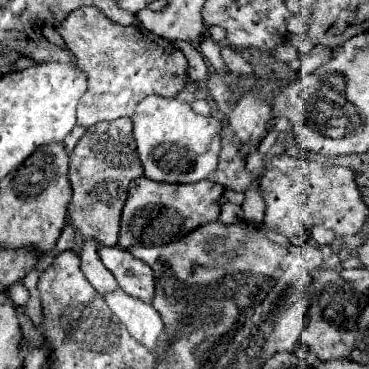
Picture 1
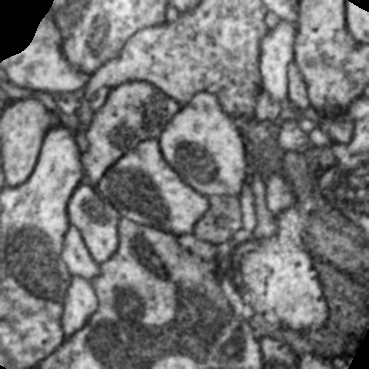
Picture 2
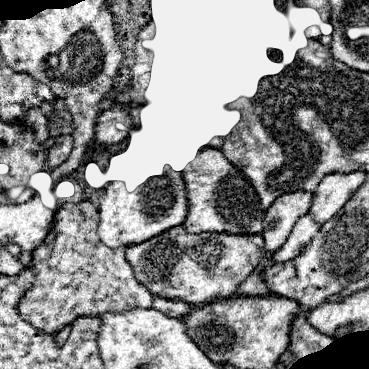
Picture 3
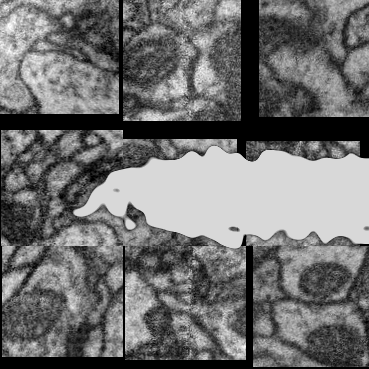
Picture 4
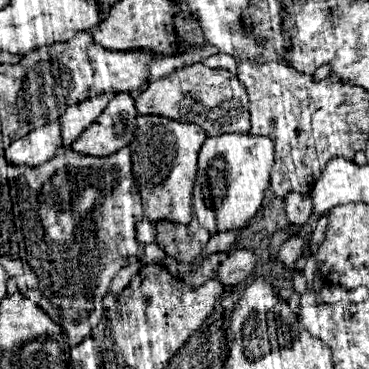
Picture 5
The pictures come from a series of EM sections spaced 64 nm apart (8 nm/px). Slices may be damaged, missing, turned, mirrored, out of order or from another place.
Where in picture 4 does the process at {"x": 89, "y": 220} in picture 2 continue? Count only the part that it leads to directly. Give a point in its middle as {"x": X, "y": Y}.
{"x": 365, "y": 23}

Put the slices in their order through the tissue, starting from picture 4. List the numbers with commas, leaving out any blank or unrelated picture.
4, 1, 3, 5, 2

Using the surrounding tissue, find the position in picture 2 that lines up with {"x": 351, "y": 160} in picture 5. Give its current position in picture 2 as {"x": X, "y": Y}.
{"x": 264, "y": 28}

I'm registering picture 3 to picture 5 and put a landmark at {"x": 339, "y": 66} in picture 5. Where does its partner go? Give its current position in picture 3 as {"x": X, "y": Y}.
{"x": 50, "y": 333}

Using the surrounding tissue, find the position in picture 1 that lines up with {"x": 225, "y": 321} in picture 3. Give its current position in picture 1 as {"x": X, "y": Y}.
{"x": 45, "y": 194}

